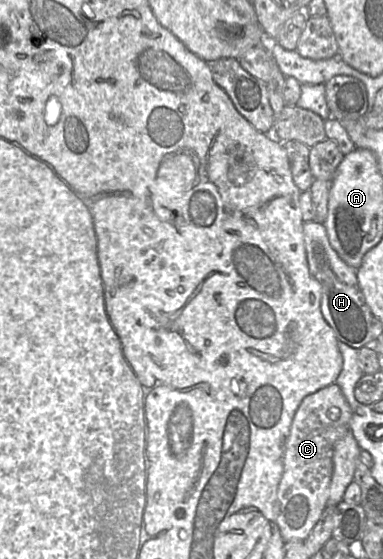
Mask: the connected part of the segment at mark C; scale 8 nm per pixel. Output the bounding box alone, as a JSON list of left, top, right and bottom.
[277,383,352,543]

